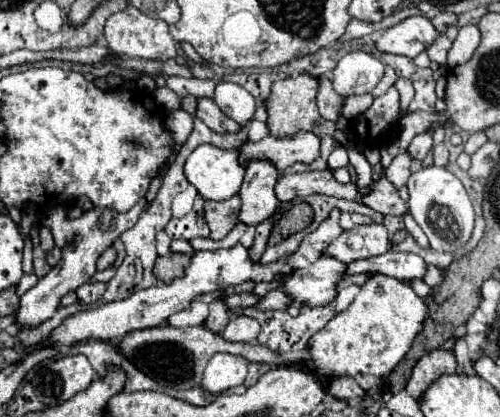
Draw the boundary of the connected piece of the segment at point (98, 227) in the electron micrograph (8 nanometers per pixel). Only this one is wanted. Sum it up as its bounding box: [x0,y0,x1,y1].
[17,206,139,328]

